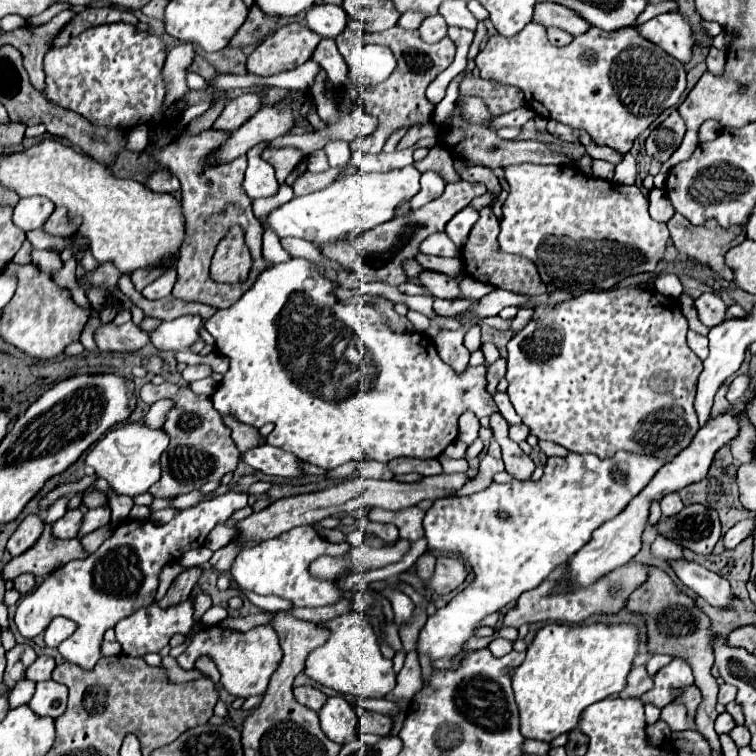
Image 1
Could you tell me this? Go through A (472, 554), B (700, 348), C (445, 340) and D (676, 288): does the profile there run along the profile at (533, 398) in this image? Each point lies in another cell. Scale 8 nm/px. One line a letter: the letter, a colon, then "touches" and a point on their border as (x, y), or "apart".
A: touches (616, 452)
B: touches (690, 347)
C: apart
D: touches (662, 293)

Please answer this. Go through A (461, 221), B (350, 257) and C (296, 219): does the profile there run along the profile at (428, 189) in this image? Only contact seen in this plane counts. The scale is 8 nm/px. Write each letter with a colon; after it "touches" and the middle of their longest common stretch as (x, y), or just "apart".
A: apart
B: touches (431, 199)
C: touches (418, 190)

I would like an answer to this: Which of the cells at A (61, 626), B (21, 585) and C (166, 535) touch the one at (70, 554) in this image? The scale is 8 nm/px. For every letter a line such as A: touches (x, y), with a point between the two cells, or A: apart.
A: apart
B: touches (24, 573)
C: touches (64, 564)

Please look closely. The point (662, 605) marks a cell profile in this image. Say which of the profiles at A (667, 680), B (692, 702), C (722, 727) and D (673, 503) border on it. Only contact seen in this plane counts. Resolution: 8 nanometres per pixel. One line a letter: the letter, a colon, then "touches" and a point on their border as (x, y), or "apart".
A: touches (688, 665)
B: touches (700, 700)
C: touches (713, 726)
D: apart

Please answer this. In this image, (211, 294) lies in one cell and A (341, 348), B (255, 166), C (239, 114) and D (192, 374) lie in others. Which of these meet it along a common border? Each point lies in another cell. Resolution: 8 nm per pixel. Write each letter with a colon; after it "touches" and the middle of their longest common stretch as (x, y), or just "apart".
A: touches (245, 291)
B: touches (243, 179)
C: touches (220, 130)
D: apart

